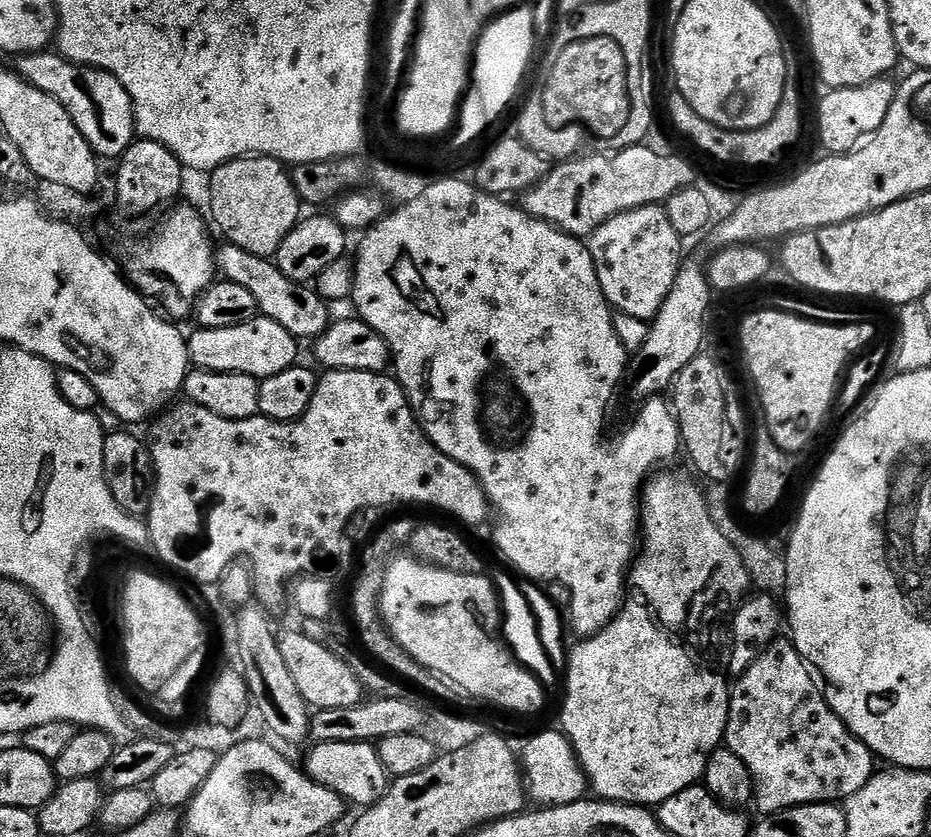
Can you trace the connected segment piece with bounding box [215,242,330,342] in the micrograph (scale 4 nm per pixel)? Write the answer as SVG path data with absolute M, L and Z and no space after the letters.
M227 242L221 245L221 248L219 245L215 249L219 275L230 282L238 282L238 286L245 288L254 298L254 302L258 302L259 315L278 322L278 326L290 330L290 334L300 342L315 341L317 336L328 329L330 304L316 293L315 287L286 278L286 274L282 274L282 270L271 259L255 256Z

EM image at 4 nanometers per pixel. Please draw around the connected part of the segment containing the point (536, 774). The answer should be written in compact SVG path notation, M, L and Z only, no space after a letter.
M555 731L540 732L530 737L524 744L524 753L521 751L518 756L518 763L524 773L527 799L536 803L533 805L546 808L573 804L585 799L589 791L588 776L582 770L576 751L563 731Z

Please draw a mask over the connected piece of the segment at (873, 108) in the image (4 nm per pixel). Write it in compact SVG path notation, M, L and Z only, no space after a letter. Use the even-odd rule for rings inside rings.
M881 78L857 88L831 89L827 93L829 96L820 104L820 140L828 147L827 151L832 154L847 154L861 142L875 136L876 131L882 126L882 122L886 122L886 114L890 114L890 106L896 97L897 87L895 79L892 81L892 78Z

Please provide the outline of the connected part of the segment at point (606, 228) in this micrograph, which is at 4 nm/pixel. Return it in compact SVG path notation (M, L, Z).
M648 204L610 218L587 237L586 243L598 270L602 294L617 313L651 322L670 294L682 267L682 238L670 226L667 207Z

